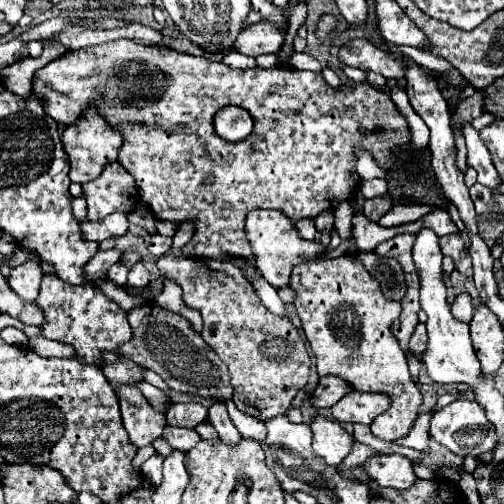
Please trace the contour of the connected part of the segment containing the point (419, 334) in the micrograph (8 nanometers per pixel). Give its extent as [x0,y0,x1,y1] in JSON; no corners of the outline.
[408,323,428,357]

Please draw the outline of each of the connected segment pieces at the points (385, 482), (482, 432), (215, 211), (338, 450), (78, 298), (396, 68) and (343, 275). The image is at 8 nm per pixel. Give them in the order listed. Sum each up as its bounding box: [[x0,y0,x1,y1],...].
[[364,455,418,491],[430,399,496,457],[32,39,412,267],[310,415,356,467],[34,275,132,365],[338,37,406,79],[290,255,422,441]]

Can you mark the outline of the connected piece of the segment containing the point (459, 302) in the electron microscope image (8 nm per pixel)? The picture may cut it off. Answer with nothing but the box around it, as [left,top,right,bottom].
[452,293,474,323]

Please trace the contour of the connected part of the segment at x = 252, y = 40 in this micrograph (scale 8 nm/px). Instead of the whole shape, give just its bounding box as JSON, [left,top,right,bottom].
[234,21,285,56]

